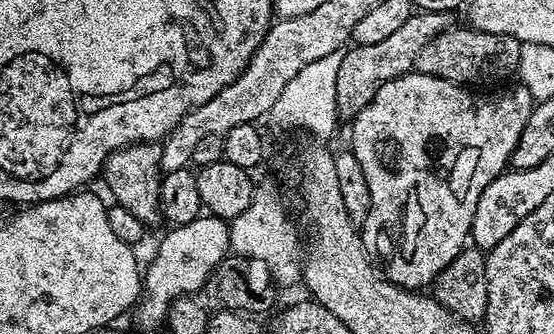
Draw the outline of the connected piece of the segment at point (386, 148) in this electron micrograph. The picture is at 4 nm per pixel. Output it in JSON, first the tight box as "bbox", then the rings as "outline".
{"bbox":[348,70,536,288],"outline":[[[413,70],[409,75],[401,75],[388,81],[388,85],[380,85],[380,93],[376,93],[376,97],[372,97],[372,101],[368,105],[364,105],[364,109],[360,109],[360,113],[354,116],[349,124],[351,127],[348,147],[354,152],[356,161],[360,161],[360,169],[364,169],[364,178],[368,180],[368,197],[370,198],[368,217],[360,224],[362,244],[366,246],[366,254],[377,264],[382,274],[397,287],[429,288],[438,278],[438,274],[467,246],[468,240],[471,238],[470,230],[480,193],[484,193],[484,189],[488,189],[488,185],[492,185],[494,178],[507,170],[508,164],[514,158],[516,145],[520,141],[520,133],[524,133],[524,125],[528,125],[528,117],[536,106],[536,100],[526,87],[515,86],[511,91],[504,92],[503,95],[473,95],[470,92],[473,90],[469,86],[444,81],[440,77],[428,77]]]}

